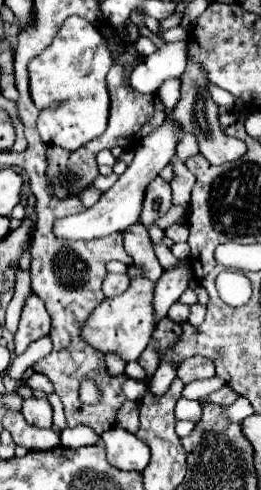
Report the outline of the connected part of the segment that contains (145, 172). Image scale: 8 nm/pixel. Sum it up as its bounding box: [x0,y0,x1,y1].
[53,122,179,240]

